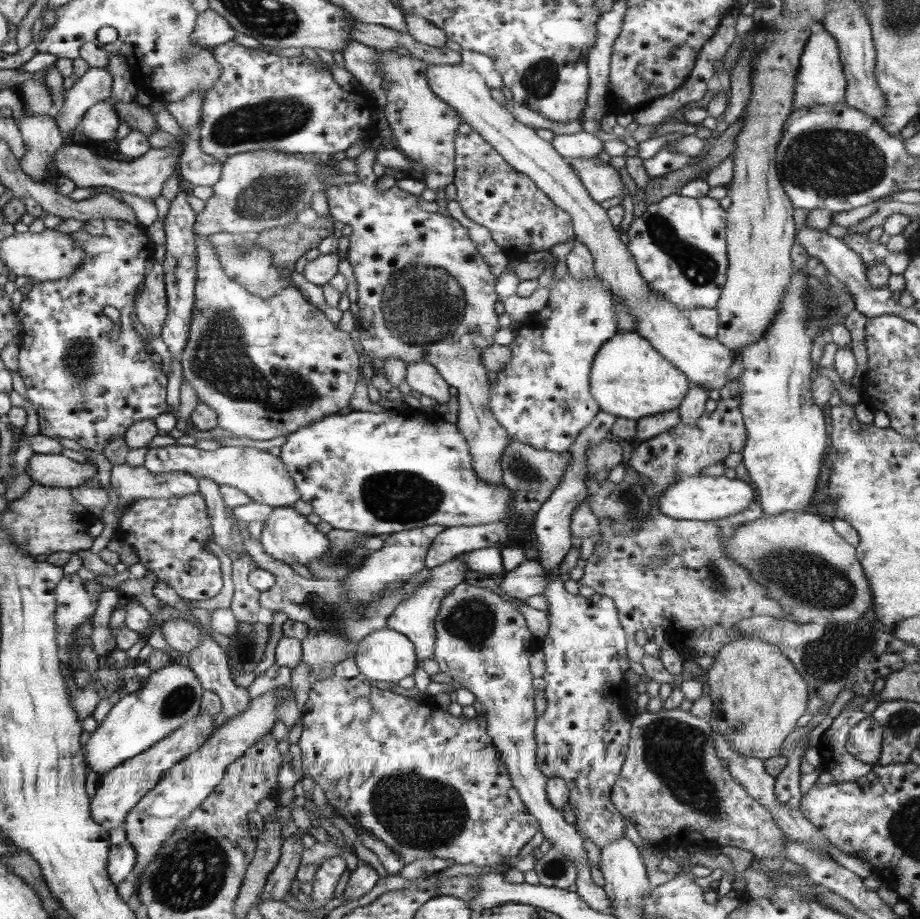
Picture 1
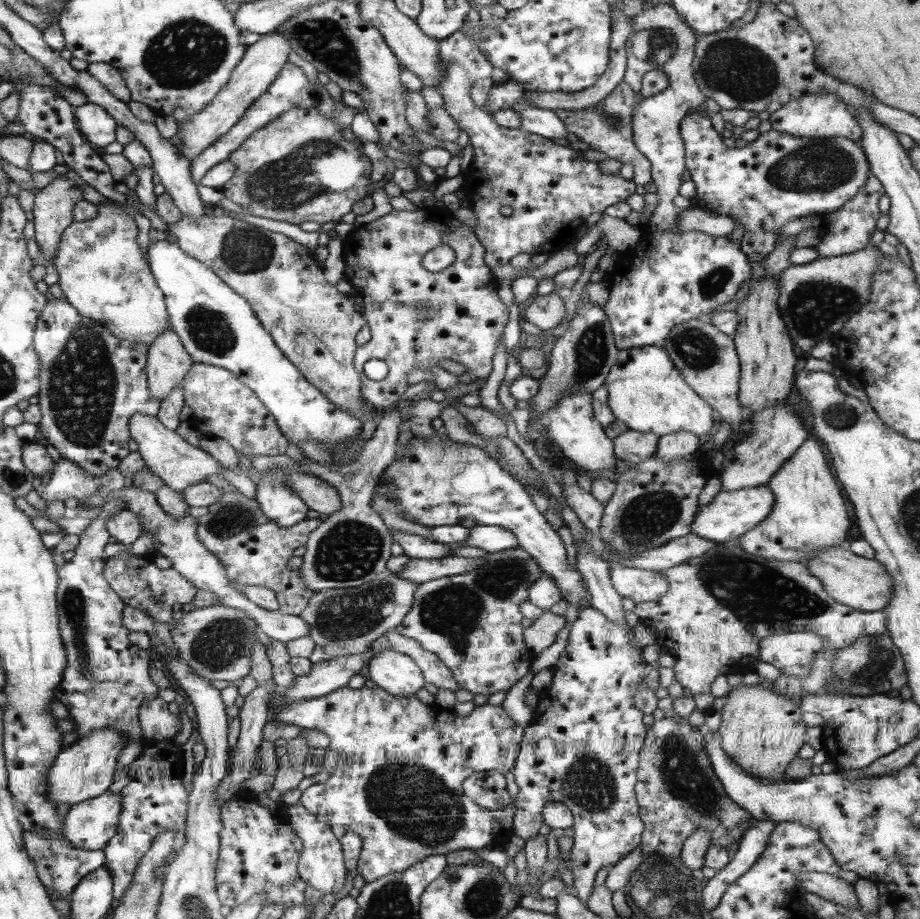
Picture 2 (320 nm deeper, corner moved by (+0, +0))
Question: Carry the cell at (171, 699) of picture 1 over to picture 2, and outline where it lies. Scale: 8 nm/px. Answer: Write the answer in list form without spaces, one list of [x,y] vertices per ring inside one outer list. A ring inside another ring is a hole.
[[[103,728],[90,736],[72,738],[57,754],[57,759],[49,770],[47,780],[49,800],[58,805],[74,806],[105,794],[112,784],[118,754],[128,743],[129,740],[123,738],[121,732],[113,728]]]

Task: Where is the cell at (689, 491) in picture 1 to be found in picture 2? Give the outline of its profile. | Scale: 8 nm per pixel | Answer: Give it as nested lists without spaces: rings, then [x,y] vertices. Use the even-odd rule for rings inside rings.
[[[758,485],[736,491],[721,491],[710,502],[700,505],[691,526],[692,533],[717,544],[728,543],[758,526],[769,516],[774,503],[774,494],[772,494],[768,485]]]

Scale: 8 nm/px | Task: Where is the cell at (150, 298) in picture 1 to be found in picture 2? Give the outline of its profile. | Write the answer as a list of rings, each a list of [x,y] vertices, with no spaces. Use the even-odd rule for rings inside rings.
[[[171,328],[149,347],[148,383],[150,392],[162,401],[183,383],[194,360],[184,342]]]

